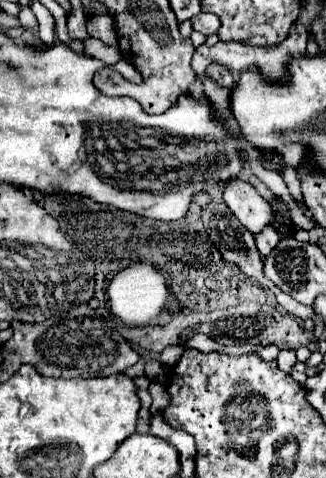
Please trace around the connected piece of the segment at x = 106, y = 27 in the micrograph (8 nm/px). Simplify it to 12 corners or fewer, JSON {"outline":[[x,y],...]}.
{"outline":[[90,16],[86,30],[106,46],[118,44],[112,20]]}

